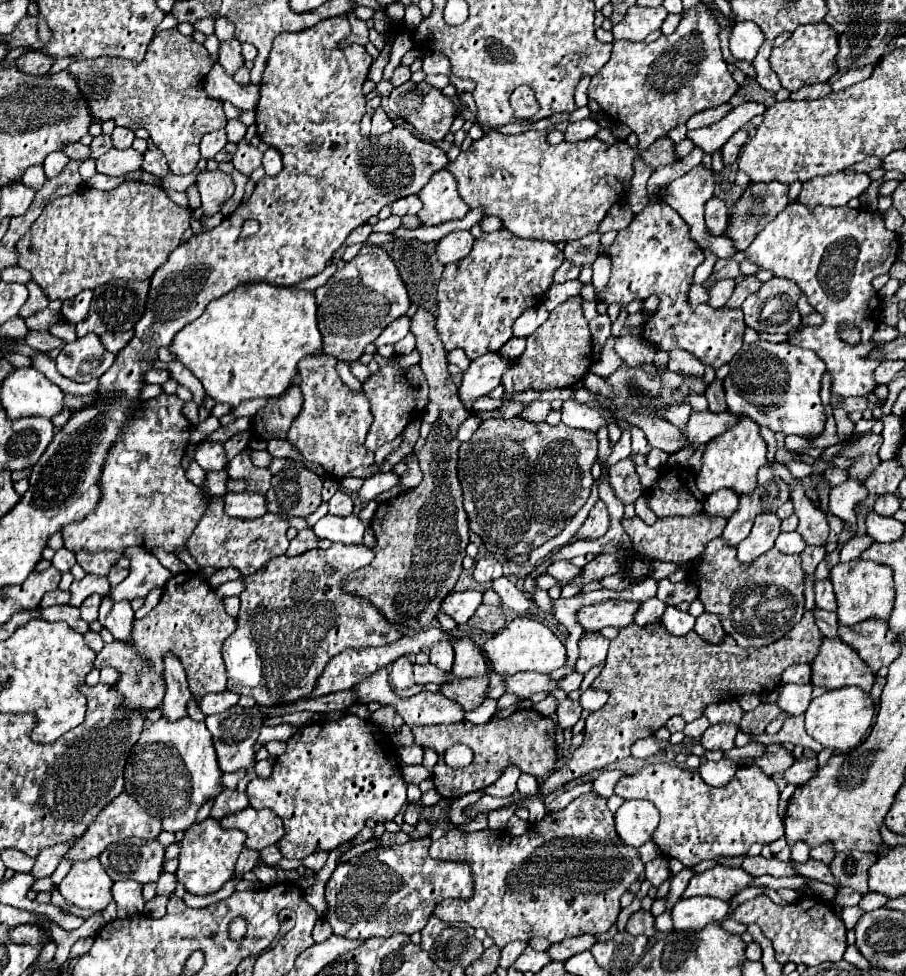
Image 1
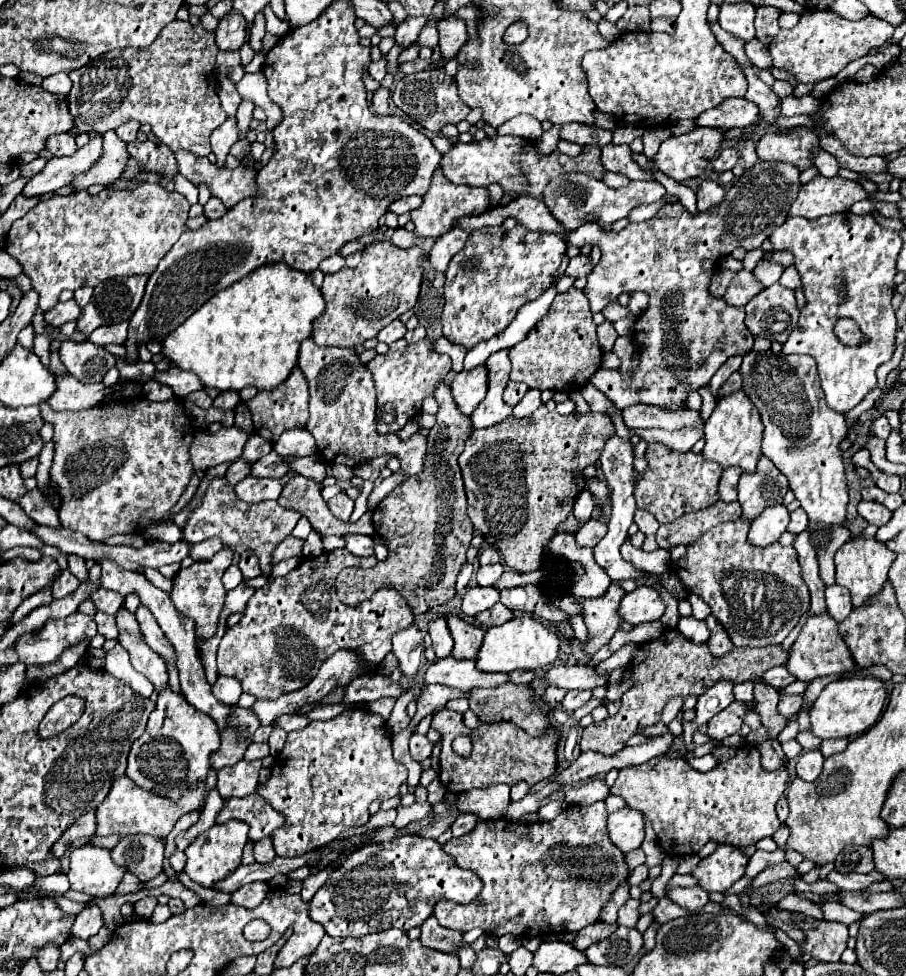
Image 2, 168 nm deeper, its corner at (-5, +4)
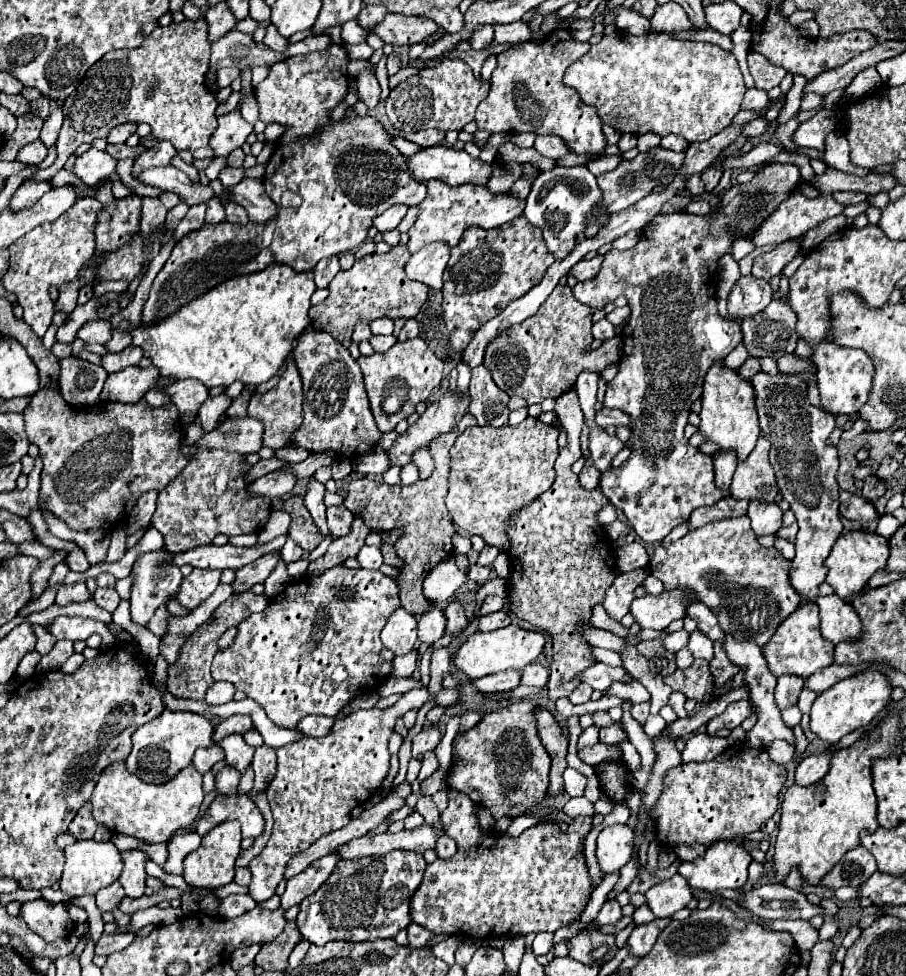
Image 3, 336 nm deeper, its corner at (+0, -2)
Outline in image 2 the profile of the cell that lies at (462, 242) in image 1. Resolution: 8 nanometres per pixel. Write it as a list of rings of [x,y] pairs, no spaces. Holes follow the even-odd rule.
[[[453,228],[441,238],[437,238],[433,248],[427,252],[431,266],[437,272],[445,272],[449,266],[449,260],[465,246],[465,240],[467,240],[467,232],[463,228]]]

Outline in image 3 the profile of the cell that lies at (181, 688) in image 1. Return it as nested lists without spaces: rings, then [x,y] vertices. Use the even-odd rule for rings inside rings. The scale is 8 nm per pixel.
[[[164,550],[148,552],[134,562],[134,586],[130,598],[132,622],[148,628],[150,618],[164,600],[178,590],[182,572],[178,566],[168,564]]]

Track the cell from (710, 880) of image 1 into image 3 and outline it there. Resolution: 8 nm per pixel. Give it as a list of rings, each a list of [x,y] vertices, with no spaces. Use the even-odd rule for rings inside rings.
[[[714,842],[708,846],[704,856],[692,862],[682,862],[678,872],[692,888],[718,892],[728,888],[742,888],[748,878],[750,862],[752,856],[744,846],[736,842]]]

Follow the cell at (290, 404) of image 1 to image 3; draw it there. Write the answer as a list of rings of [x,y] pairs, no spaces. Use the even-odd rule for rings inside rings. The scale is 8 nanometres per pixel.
[[[292,360],[286,364],[286,370],[280,376],[280,382],[272,390],[268,390],[262,396],[256,394],[250,398],[248,416],[258,418],[264,424],[264,446],[278,450],[288,444],[292,432],[296,432],[296,428],[300,428],[302,418],[304,418],[304,414],[302,414],[302,380],[300,380],[298,368]]]

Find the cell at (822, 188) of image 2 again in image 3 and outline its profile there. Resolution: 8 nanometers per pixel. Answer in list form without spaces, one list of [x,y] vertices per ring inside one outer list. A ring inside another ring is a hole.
[[[794,192],[786,202],[780,204],[780,208],[774,210],[774,214],[756,230],[756,234],[752,236],[752,242],[756,246],[766,246],[766,244],[780,244],[784,240],[790,240],[790,238],[798,238],[798,236],[804,236],[808,230],[816,228],[820,222],[824,222],[826,218],[832,218],[832,216],[838,216],[844,212],[844,204],[836,202],[832,198],[832,194],[820,194],[816,198],[806,198],[804,194],[800,192]]]

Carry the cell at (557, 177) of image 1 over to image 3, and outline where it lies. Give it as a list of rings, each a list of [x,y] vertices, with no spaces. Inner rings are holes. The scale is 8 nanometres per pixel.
[[[430,146],[430,148],[424,148],[418,154],[410,156],[408,158],[408,168],[422,182],[438,178],[438,180],[442,180],[450,186],[460,186],[460,184],[486,184],[492,176],[494,164],[482,162],[480,158],[472,158],[466,150],[454,150],[450,146]]]

